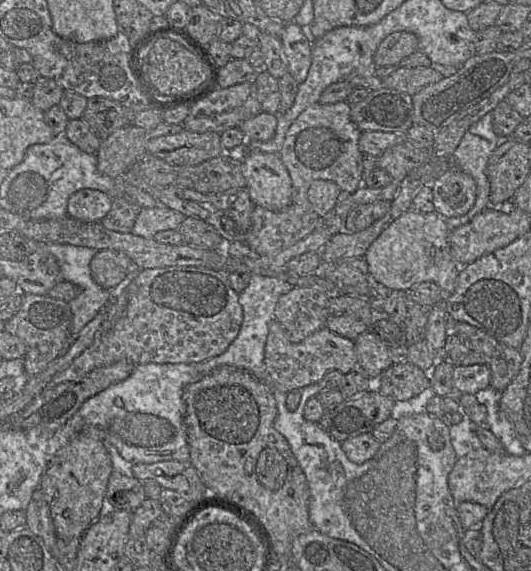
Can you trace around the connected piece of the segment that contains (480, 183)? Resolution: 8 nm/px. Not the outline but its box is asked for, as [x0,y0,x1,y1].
[445,113,507,229]

